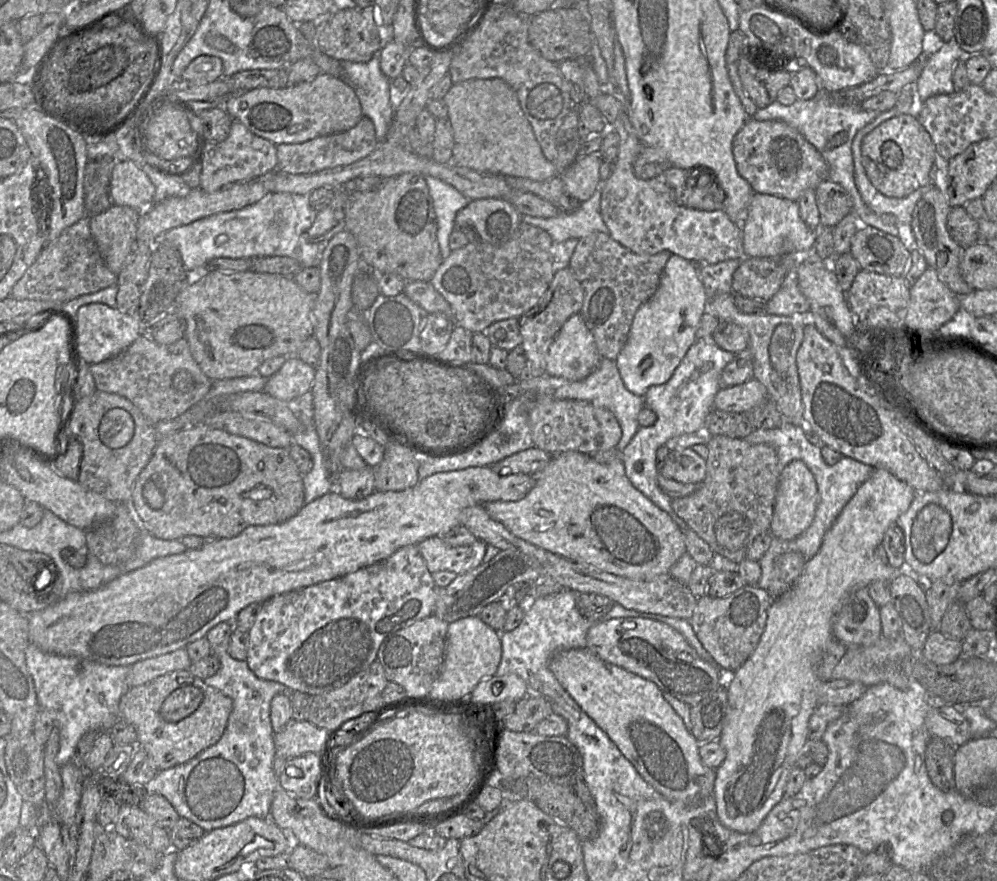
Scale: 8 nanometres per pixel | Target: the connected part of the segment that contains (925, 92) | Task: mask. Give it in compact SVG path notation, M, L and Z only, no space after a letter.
M955 38L945 42L933 55L923 57L923 69L916 84L922 101L940 94L956 92L953 72L959 62L967 61L972 54L964 51Z

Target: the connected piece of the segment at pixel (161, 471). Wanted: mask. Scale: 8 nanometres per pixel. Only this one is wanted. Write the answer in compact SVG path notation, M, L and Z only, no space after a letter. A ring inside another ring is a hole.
M199 424L190 429L180 430L169 435L162 436L158 439L149 462L141 471L134 484L133 493L129 504L135 517L141 525L142 530L147 530L156 538L163 540L181 540L185 536L195 535L207 540L234 538L238 536L244 529L253 525L272 525L283 523L295 516L302 509L302 507L305 505L304 496L303 475L300 473L295 462L291 458L288 449L270 447L246 437L233 435L205 424ZM149 481L153 481L162 492L164 504L159 509L151 508L143 497L143 487Z

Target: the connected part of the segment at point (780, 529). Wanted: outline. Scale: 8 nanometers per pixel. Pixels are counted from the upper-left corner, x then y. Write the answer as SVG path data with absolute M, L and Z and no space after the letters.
M793 460L780 472L770 532L782 540L793 540L812 523L818 502L818 487L814 475L801 460Z

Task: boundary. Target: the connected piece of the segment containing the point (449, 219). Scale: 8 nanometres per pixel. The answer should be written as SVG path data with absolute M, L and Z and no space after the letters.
M425 176L437 220L437 240L443 260L451 254L449 237L455 228L456 216L471 202L453 186L431 176Z

